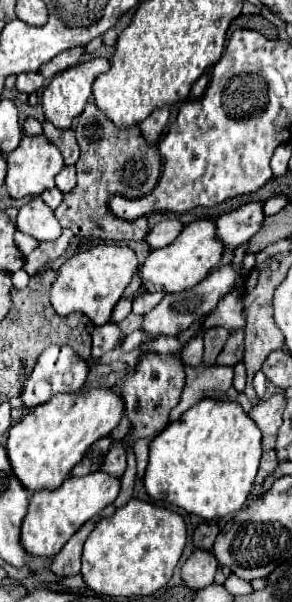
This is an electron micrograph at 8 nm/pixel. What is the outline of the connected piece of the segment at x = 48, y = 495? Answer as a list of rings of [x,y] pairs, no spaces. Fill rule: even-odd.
[[[102,470],[82,478],[66,478],[56,490],[38,490],[30,496],[30,508],[22,522],[22,546],[32,556],[56,556],[70,536],[104,506],[112,504],[120,492],[120,478]]]

